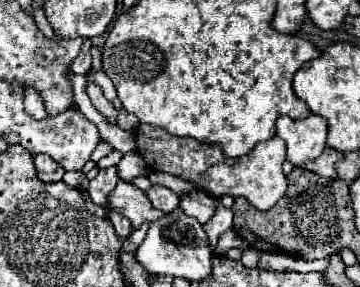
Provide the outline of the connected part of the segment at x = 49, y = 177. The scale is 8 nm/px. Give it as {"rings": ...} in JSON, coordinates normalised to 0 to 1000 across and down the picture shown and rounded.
{"rings":[[[103,537],[92,551],[92,564],[97,564],[97,585],[103,585],[103,620],[114,634],[164,634],[181,606],[181,592],[153,557],[131,551],[125,537]]]}

